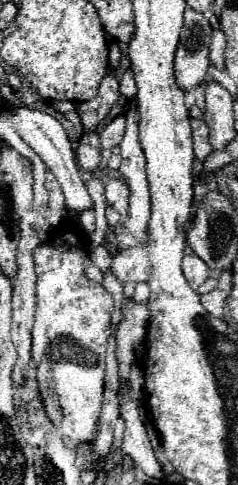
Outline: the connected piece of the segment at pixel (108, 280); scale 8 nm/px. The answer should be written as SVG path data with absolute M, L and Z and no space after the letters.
M106 270L106 272L104 272L102 286L104 286L112 296L114 296L116 306L120 306L120 304L122 304L122 300L124 300L124 292L122 292L122 284L120 284L120 280L116 280L114 270Z

